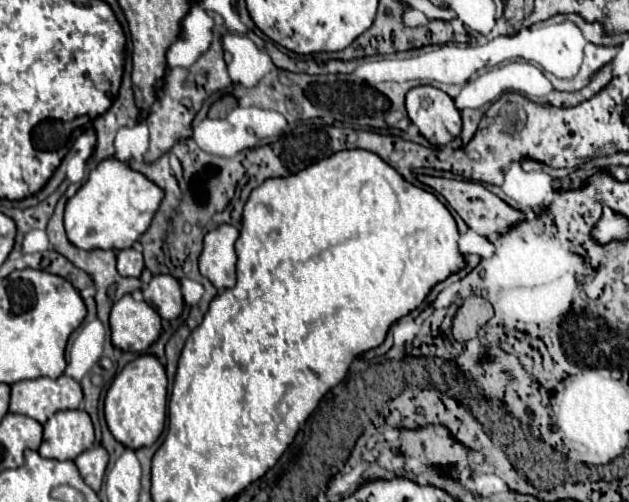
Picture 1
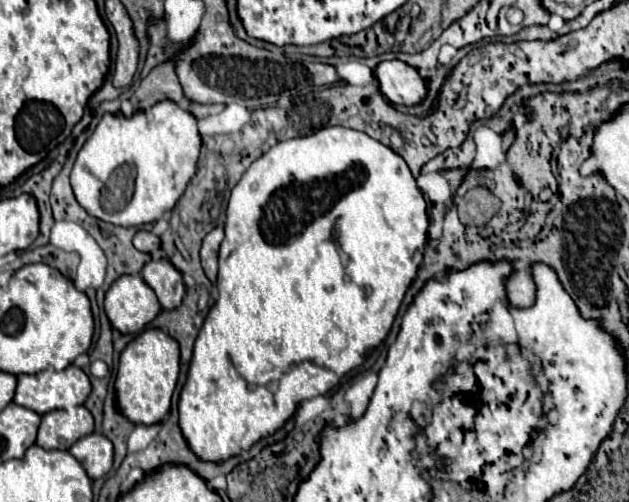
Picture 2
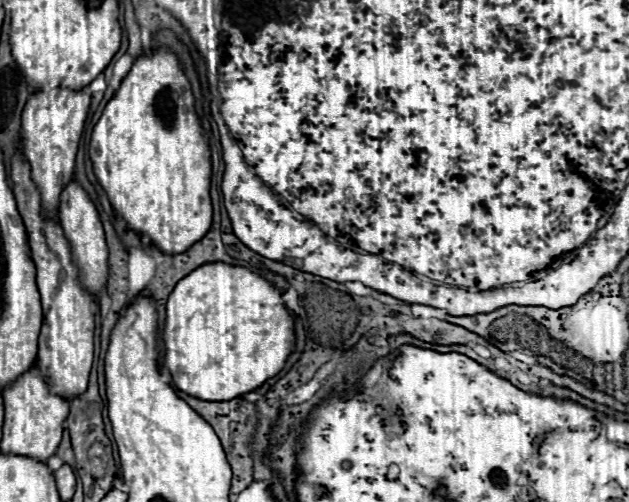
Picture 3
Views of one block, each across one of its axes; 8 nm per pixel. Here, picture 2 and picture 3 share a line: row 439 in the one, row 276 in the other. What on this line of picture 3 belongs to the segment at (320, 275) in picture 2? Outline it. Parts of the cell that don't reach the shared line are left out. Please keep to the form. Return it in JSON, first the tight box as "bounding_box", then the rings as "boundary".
{"bounding_box":[162,262,294,402],"boundary":[[[212,262],[192,270],[172,290],[162,340],[166,350],[162,366],[170,372],[174,386],[208,402],[224,402],[256,390],[284,368],[294,350],[294,320],[282,302],[282,292],[270,280],[242,266]]]}

